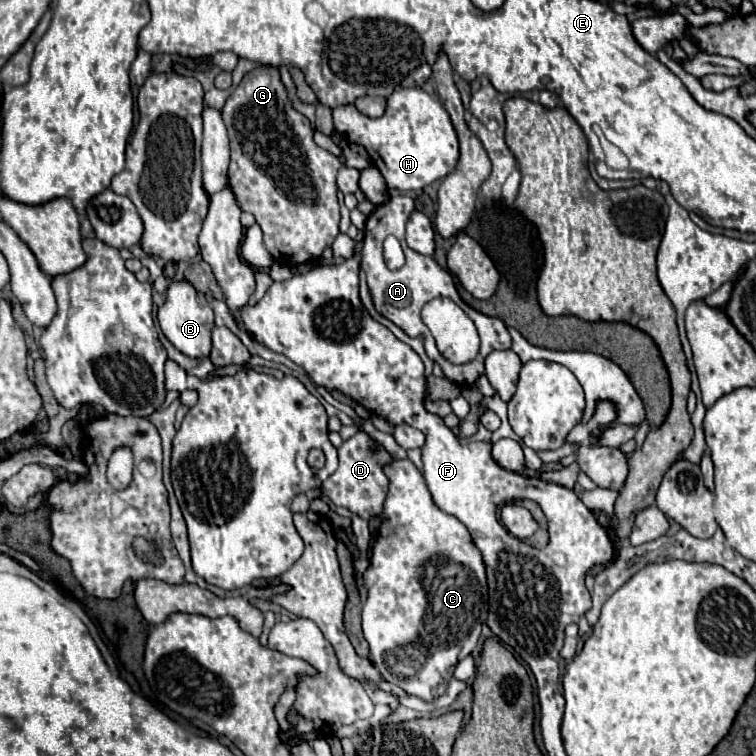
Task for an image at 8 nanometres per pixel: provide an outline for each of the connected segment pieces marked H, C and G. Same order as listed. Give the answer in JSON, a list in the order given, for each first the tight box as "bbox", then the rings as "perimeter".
[{"bbox":[333,89,459,189],"perimeter":[[[397,89],[387,97],[387,111],[379,119],[361,115],[353,105],[333,109],[335,131],[367,149],[373,167],[379,169],[389,189],[423,189],[447,177],[459,157],[459,141],[443,105],[423,89]]]},{"bbox":[363,457,487,701],"perimeter":[[[393,457],[391,463],[383,465],[383,471],[389,479],[389,491],[387,491],[387,497],[385,497],[385,503],[383,503],[383,511],[381,511],[381,527],[379,527],[379,537],[375,541],[375,545],[371,547],[371,559],[369,559],[369,567],[367,571],[363,573],[363,581],[365,581],[365,587],[367,587],[367,601],[363,605],[363,635],[369,643],[369,655],[371,655],[371,661],[375,663],[375,667],[381,671],[381,675],[393,683],[393,685],[399,685],[401,689],[405,689],[409,695],[415,695],[419,699],[425,699],[425,701],[431,701],[435,697],[439,697],[441,693],[445,693],[447,689],[447,683],[449,679],[453,677],[453,669],[455,665],[465,659],[467,655],[473,653],[473,649],[477,647],[477,641],[479,641],[479,635],[481,635],[481,627],[487,619],[487,579],[485,579],[485,565],[483,565],[483,559],[481,559],[481,553],[479,549],[473,545],[471,541],[471,535],[467,531],[467,527],[455,519],[453,515],[447,515],[443,513],[431,499],[431,493],[425,485],[425,479],[423,475],[419,473],[419,469],[409,461],[409,459],[397,459]]]},{"bbox":[221,67,341,265],"perimeter":[[[259,67],[247,73],[241,85],[231,93],[221,109],[223,121],[231,141],[231,165],[229,187],[241,207],[255,217],[263,231],[263,245],[281,265],[299,265],[311,259],[319,259],[325,247],[329,247],[339,235],[339,201],[337,201],[337,167],[341,161],[313,143],[313,129],[309,119],[297,113],[289,101],[277,69]]]}]

